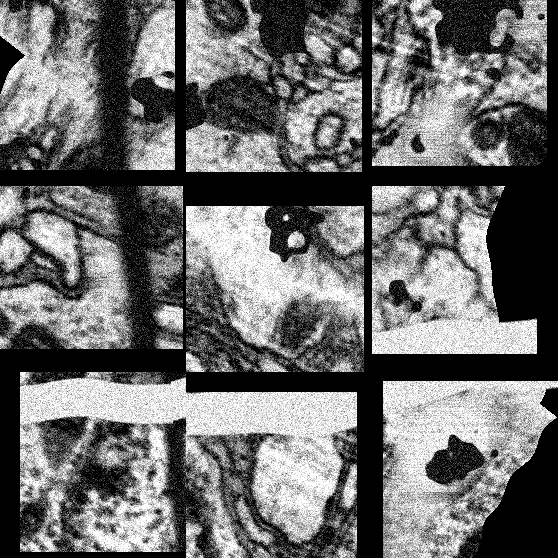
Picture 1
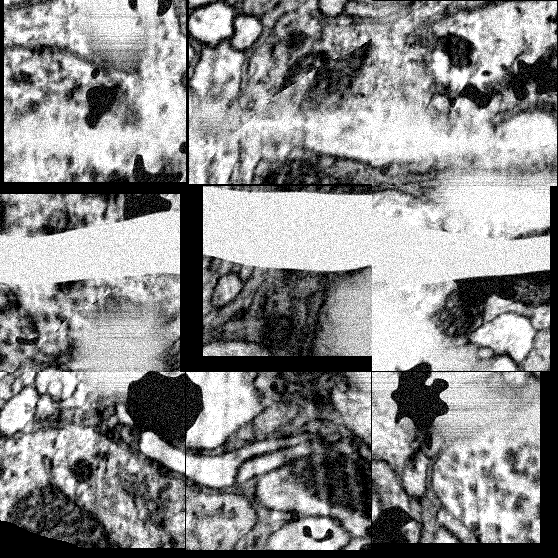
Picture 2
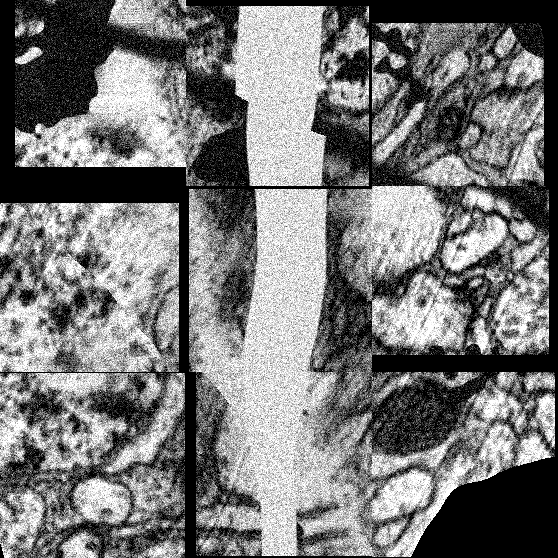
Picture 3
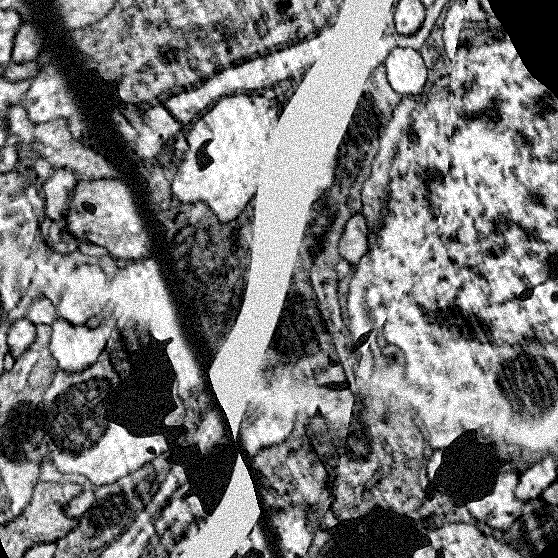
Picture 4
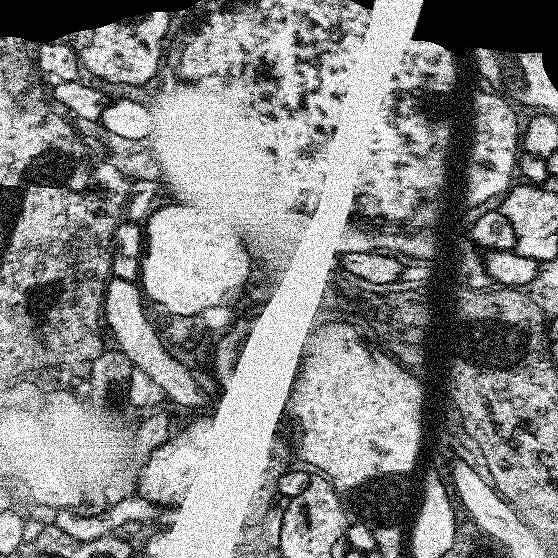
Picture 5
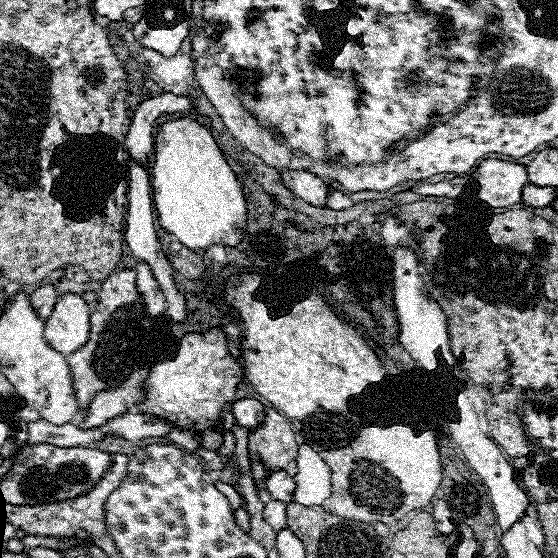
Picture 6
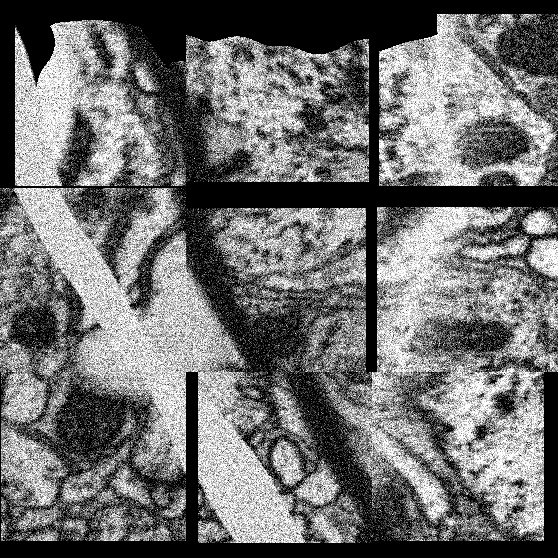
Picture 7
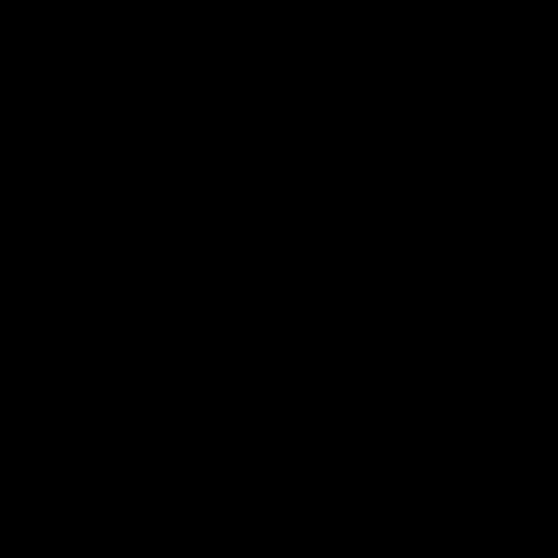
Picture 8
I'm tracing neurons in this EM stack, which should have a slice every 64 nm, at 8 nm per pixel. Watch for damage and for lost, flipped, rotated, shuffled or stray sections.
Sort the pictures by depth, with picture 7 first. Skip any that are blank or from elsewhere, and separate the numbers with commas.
7, 4, 3, 2, 6, 5, 1

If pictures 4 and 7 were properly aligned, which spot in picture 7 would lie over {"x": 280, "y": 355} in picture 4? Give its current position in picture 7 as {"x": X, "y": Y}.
{"x": 299, "y": 357}

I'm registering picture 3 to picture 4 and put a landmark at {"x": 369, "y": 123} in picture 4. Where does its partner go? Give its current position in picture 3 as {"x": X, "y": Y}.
{"x": 171, "y": 467}

